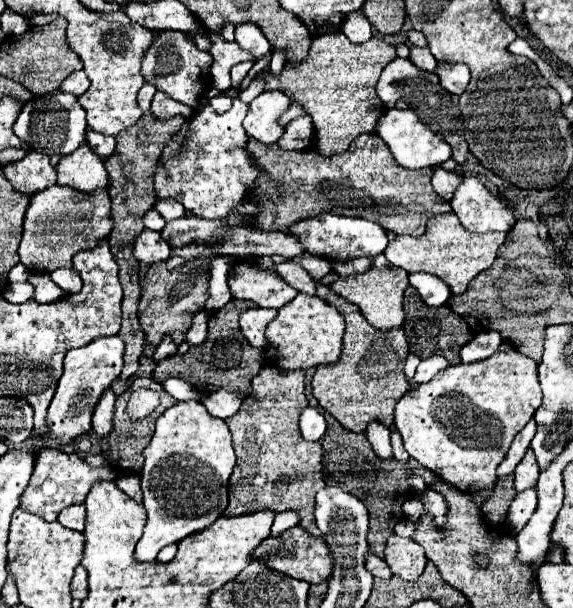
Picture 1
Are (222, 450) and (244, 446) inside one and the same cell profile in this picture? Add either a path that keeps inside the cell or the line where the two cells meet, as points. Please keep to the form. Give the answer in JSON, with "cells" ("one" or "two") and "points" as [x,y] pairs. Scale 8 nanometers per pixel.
{"cells":"two","points":[[224,515],[229,505],[230,477],[236,464],[232,434],[225,421]]}

